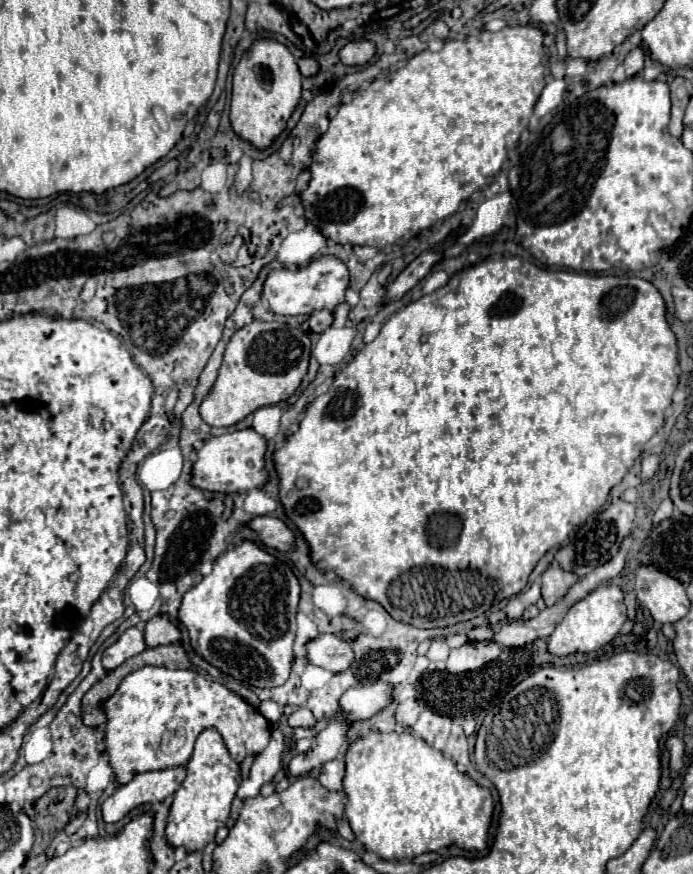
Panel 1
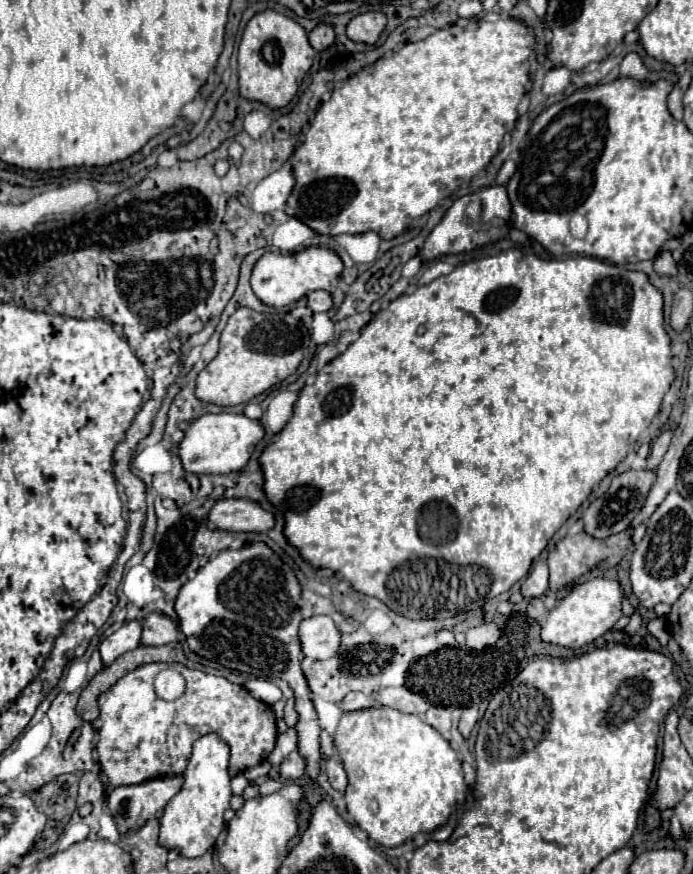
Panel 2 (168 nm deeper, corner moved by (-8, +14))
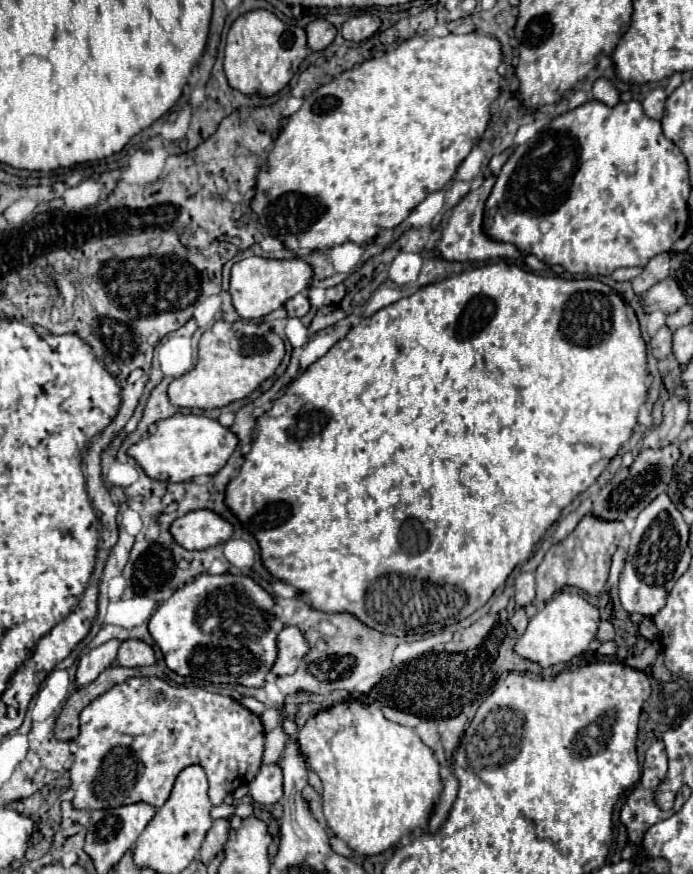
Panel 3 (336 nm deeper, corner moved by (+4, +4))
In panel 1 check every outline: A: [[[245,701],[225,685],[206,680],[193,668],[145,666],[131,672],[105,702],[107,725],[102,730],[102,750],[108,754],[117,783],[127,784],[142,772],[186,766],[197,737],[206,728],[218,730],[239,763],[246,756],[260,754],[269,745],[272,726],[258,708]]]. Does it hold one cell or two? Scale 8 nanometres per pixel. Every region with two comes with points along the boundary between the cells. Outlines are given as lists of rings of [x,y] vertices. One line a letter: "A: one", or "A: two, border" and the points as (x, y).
A: one

